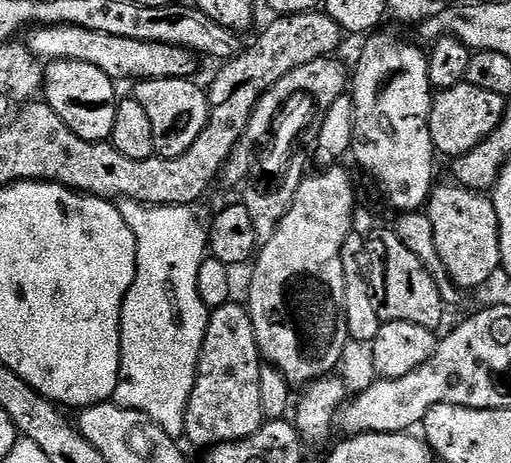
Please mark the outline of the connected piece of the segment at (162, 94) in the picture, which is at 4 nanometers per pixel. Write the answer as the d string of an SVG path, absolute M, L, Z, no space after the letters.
M189 77L180 79L142 79L132 84L132 98L143 105L155 133L155 152L160 158L179 157L199 141L199 133L209 120L209 96L204 86L200 87Z

